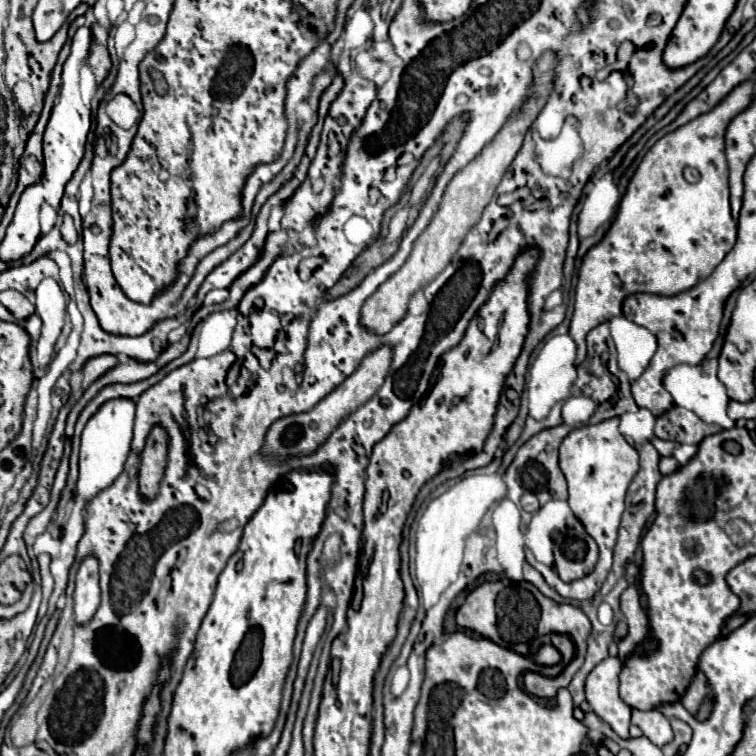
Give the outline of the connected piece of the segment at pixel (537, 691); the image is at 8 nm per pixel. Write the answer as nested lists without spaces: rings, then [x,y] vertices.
[[[568,664],[558,676],[554,678],[546,678],[542,674],[536,674],[536,672],[526,672],[526,678],[524,678],[524,686],[530,694],[538,696],[538,698],[554,698],[558,688],[562,686],[568,686],[572,676],[576,674],[576,670],[580,668],[580,664]]]

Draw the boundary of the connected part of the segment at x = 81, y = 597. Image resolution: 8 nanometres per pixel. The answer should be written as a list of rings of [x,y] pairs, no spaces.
[[[86,556],[76,574],[74,590],[74,614],[78,624],[86,624],[100,604],[98,588],[98,560],[96,556]]]

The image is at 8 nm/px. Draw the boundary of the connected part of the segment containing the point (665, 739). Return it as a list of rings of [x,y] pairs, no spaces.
[[[632,710],[632,724],[636,724],[644,736],[650,738],[656,746],[664,746],[672,740],[672,728],[664,714],[654,710]]]

